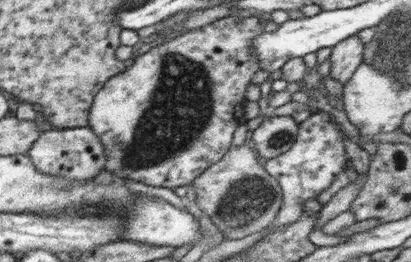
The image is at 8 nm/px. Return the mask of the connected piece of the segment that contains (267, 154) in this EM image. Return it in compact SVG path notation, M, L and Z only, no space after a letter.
M275 116L266 119L254 129L252 140L258 155L266 160L282 156L296 142L299 124L292 116Z

